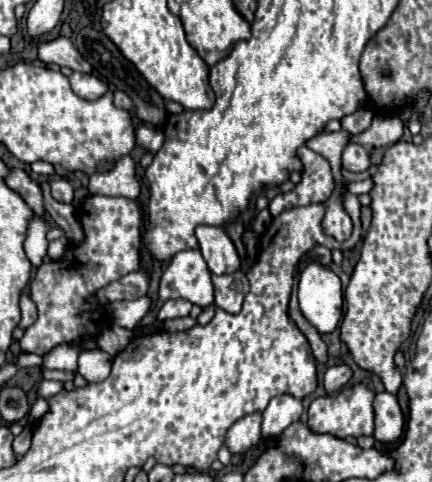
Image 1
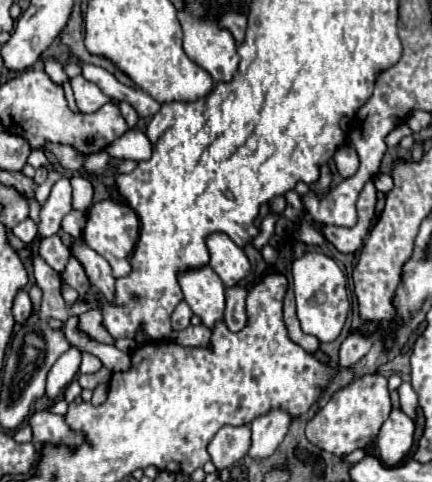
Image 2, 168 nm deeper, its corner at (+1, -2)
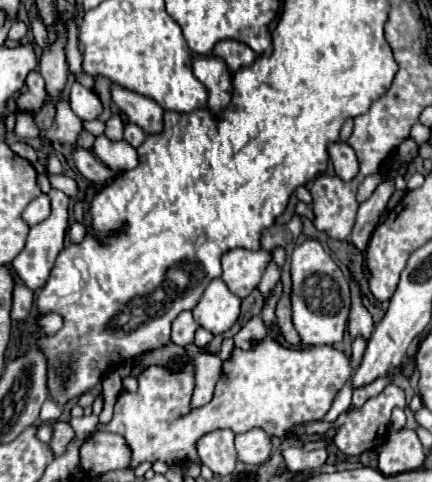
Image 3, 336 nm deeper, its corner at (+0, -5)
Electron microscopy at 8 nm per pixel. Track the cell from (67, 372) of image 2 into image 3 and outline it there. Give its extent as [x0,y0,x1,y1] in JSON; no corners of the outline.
[40,400,62,422]

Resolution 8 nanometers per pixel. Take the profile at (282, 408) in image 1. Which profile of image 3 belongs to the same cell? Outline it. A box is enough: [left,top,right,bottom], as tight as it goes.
[236,430,270,464]

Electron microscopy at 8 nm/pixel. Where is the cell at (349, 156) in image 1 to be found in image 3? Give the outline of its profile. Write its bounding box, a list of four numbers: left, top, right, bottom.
[328,142,358,182]

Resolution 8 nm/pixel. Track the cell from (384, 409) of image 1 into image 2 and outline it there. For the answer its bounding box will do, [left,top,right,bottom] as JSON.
[377,409,413,465]

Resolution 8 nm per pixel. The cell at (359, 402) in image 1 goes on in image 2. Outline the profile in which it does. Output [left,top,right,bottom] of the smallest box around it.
[305,373,391,455]

